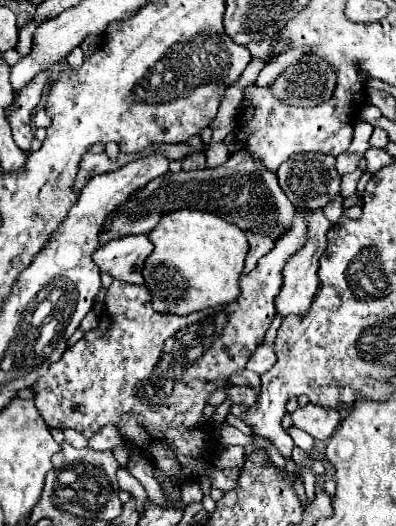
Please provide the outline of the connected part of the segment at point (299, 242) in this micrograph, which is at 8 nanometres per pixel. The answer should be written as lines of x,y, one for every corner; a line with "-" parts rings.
315,210
295,212
289,232
285,232
275,242
275,248
259,260
253,272
239,278
241,296
221,308
207,308
189,316
159,314
153,312
149,304
151,294
145,286
113,280
105,294
103,324
99,324
93,332
87,332
73,348
67,348
63,358
49,364
49,372
41,380
37,380
37,384
33,384
35,406
45,418
47,426
59,430
73,428
85,438
89,438
105,424
115,424
127,440
135,442
141,450
145,450
153,458
155,466
169,476
169,480
165,480
161,486
169,500
179,500
181,484
197,480
199,476
201,462
195,456
209,454
209,442
203,442
203,436
207,438
207,426
201,418
203,408
207,406
207,398
217,388
225,386
231,374
245,368
245,364
257,350
259,340
265,338
265,332
275,318
275,298
277,292
281,292
283,266
287,264
289,256
297,254
297,250
305,246
305,240
309,236
307,216
311,212

